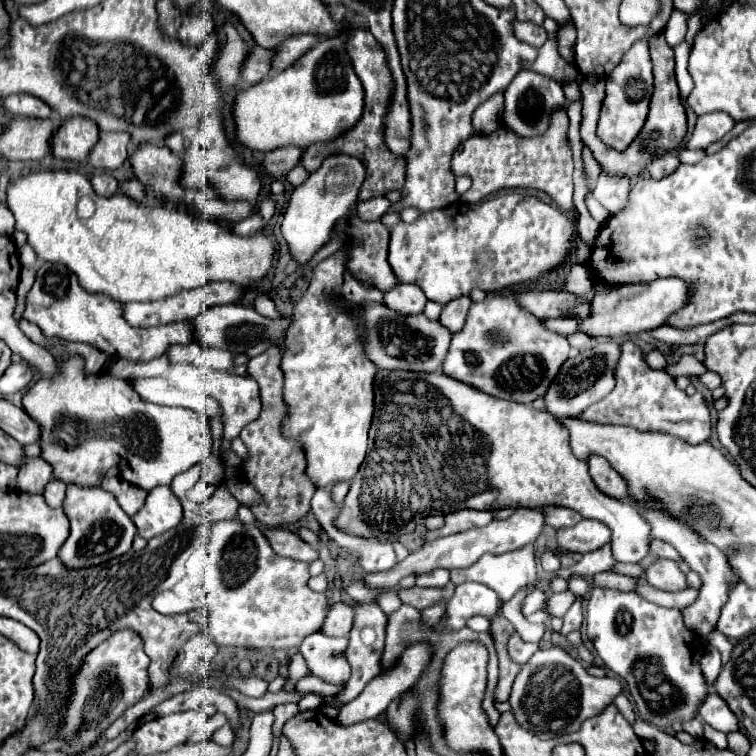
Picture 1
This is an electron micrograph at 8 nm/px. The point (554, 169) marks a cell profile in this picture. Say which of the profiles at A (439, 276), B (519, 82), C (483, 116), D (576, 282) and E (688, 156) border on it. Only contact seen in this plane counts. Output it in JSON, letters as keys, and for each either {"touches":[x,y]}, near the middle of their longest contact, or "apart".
{"A":{"touches":[492,194]},"B":{"touches":[533,135]},"C":{"touches":[490,131]},"D":"apart","E":"apart"}

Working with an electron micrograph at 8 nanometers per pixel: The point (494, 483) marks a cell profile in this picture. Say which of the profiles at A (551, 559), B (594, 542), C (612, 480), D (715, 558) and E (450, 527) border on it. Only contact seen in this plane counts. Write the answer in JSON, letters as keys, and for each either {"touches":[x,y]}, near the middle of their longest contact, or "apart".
{"A":"apart","B":{"touches":[603,523]},"C":{"touches":[599,488]},"D":{"touches":[641,515]},"E":{"touches":[469,508]}}

